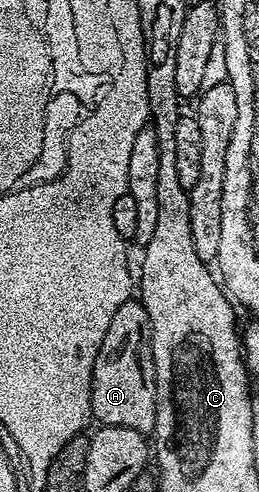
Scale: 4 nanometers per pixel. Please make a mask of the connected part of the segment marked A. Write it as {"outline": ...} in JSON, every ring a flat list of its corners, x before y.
{"outline":[[132,299,117,307,109,331,101,339,91,376,91,415,99,425,129,427,144,435,154,434,157,387,151,350,151,324,143,302]]}

